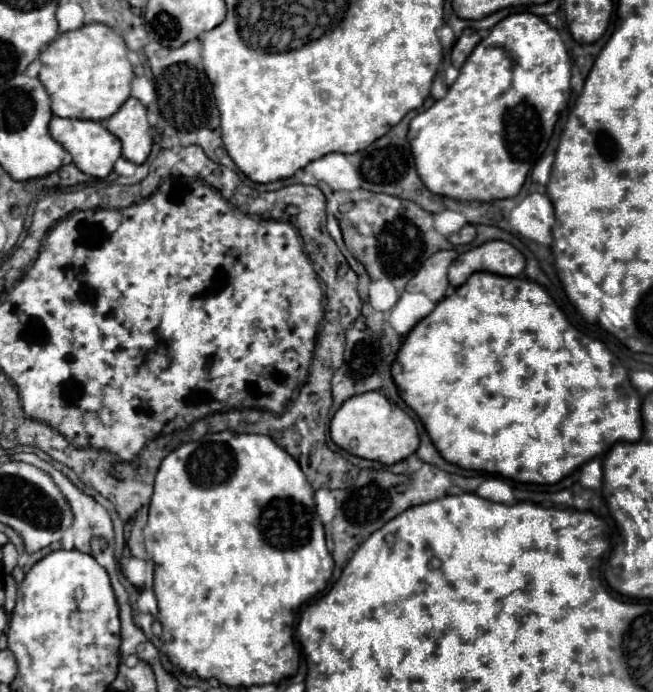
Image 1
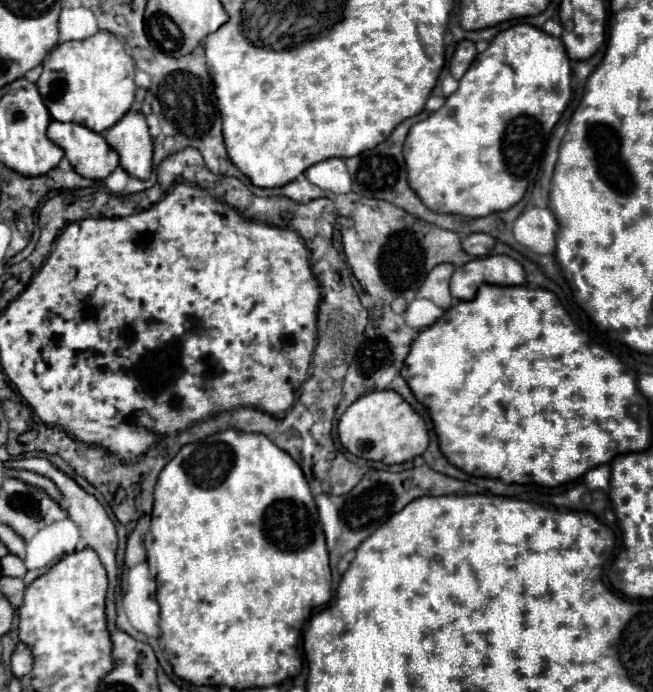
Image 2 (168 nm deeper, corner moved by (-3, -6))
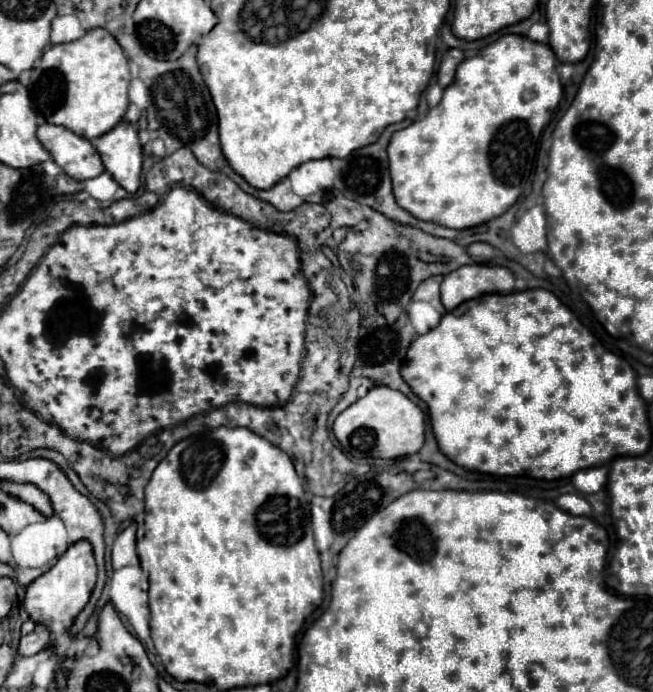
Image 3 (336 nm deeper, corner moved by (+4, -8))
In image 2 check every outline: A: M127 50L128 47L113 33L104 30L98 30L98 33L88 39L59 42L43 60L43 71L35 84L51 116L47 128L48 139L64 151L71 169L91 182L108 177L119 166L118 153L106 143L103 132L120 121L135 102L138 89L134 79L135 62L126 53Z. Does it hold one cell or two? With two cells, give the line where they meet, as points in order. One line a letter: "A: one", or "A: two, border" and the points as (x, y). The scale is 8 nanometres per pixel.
A: two, border (51, 120), (77, 122), (102, 134)

